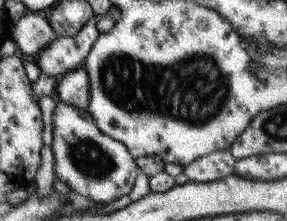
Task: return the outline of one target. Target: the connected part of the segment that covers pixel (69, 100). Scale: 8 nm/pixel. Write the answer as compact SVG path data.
M78 67L64 73L55 84L53 96L55 100L86 110L89 101L89 82L86 71Z

